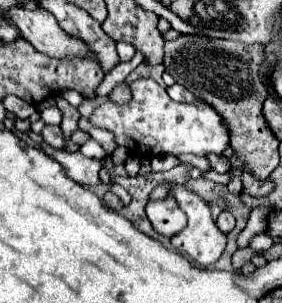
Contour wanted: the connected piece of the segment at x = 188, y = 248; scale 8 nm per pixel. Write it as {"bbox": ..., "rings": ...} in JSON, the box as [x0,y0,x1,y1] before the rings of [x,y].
{"bbox":[171,186,227,268],"rings":[[[175,186],[175,188],[173,188],[173,198],[177,200],[179,208],[187,214],[187,226],[171,238],[171,244],[175,246],[175,250],[177,250],[179,254],[187,256],[189,260],[193,260],[195,264],[199,264],[199,266],[203,266],[203,268],[215,264],[215,262],[219,260],[219,256],[223,254],[223,250],[225,250],[227,236],[217,228],[215,220],[211,218],[209,202],[203,200],[197,192],[193,192],[193,190],[187,188],[187,186]]]}

